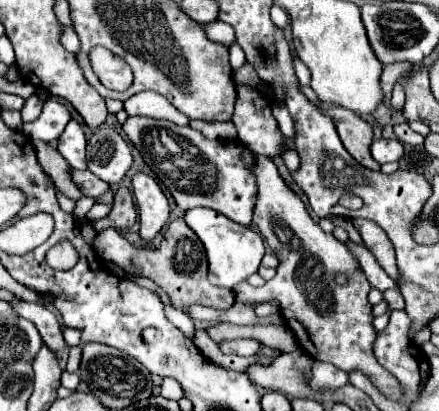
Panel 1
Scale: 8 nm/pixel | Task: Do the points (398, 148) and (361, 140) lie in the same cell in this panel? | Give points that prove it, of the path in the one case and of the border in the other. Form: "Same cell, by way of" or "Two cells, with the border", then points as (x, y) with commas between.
Two cells, with the border (374, 140), (370, 151), (372, 157), (378, 163), (380, 163), (381, 166)

